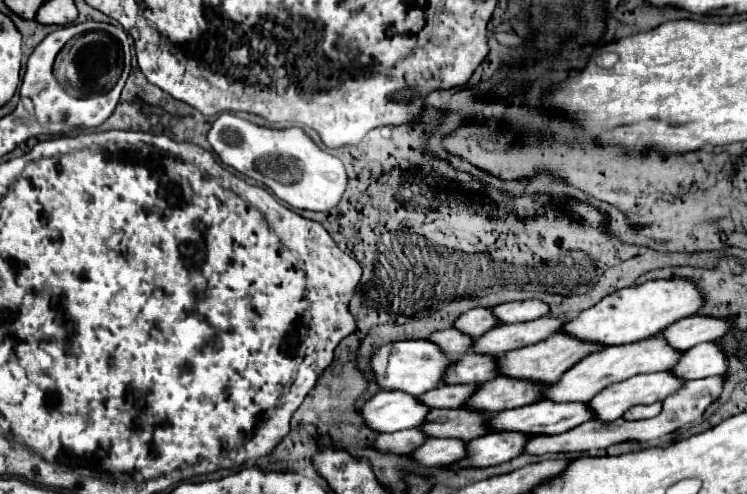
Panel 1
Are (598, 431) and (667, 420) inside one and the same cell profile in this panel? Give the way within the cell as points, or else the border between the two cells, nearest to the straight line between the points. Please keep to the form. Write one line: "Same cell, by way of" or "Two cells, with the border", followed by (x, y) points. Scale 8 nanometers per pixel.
Same cell, by way of (632, 431)

